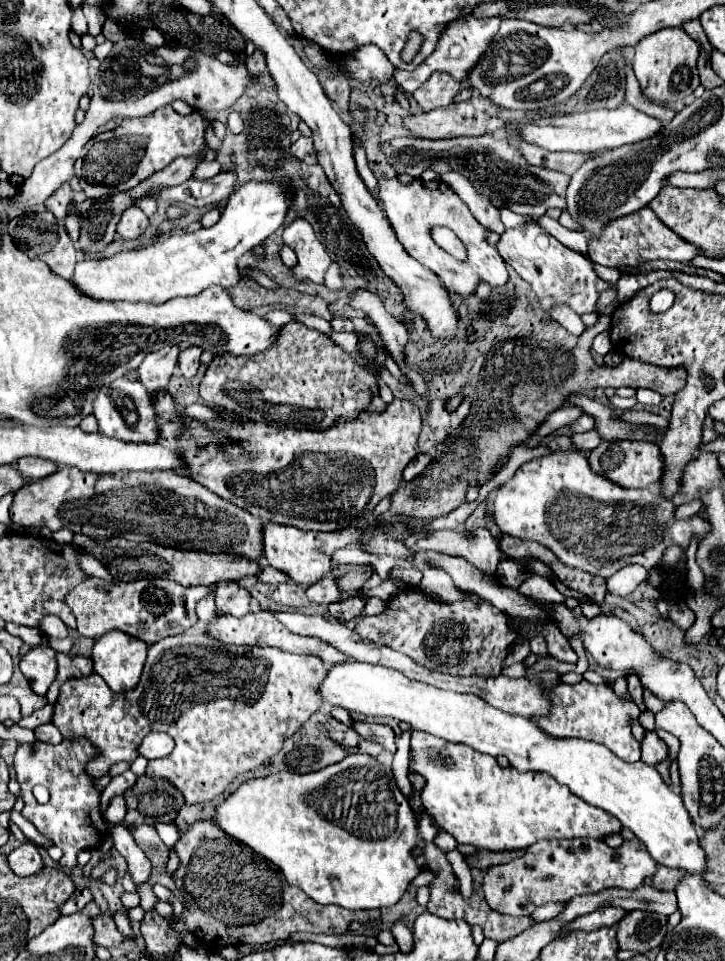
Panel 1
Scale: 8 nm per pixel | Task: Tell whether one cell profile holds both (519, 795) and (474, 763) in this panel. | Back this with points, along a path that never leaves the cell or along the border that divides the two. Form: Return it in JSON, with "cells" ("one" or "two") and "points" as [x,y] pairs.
{"cells":"one","points":[[495,781]]}

